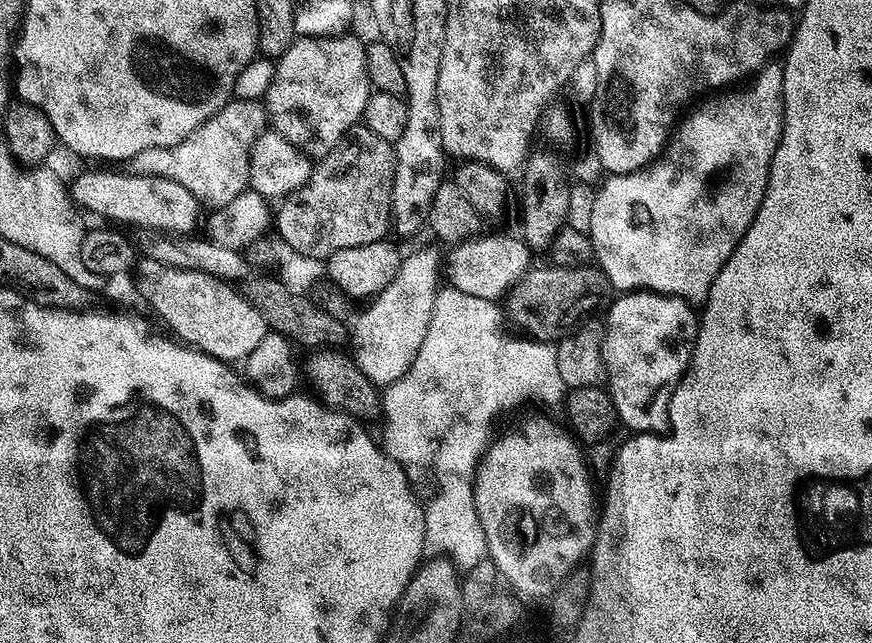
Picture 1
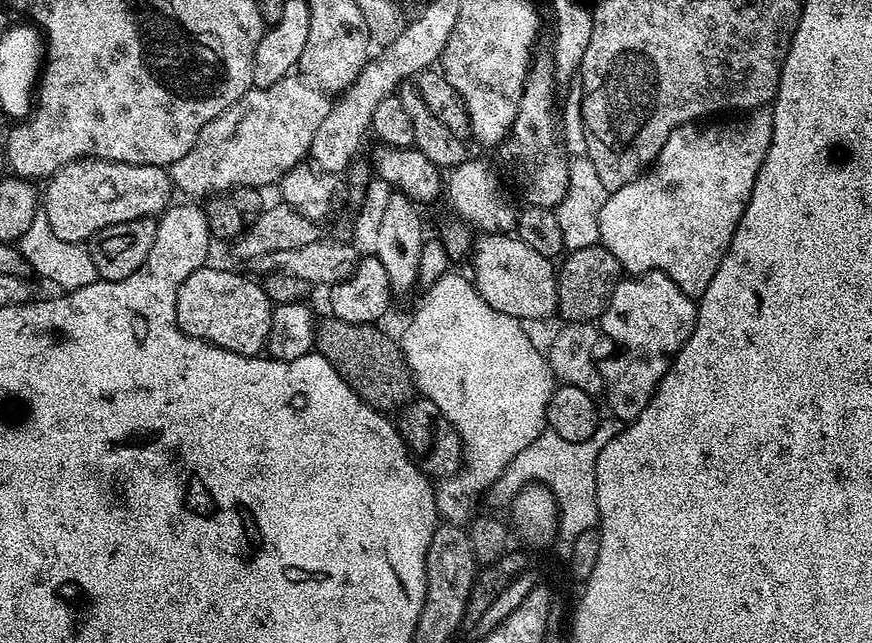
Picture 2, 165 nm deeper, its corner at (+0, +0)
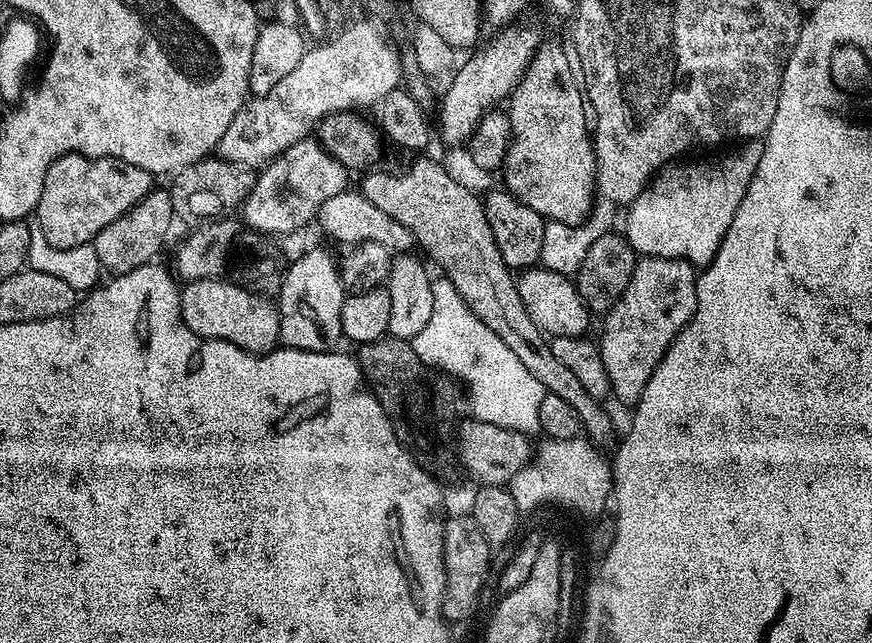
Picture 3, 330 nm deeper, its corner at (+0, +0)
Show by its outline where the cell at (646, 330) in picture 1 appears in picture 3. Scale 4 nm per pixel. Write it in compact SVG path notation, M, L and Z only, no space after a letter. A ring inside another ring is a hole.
M657 256L637 259L636 269L625 292L618 297L616 304L603 317L604 329L600 332L600 340L598 339L600 357L602 366L606 366L606 374L610 378L611 395L617 396L622 403L635 406L640 401L642 390L646 390L646 382L650 382L666 350L674 342L676 335L690 322L696 309L697 275L697 269L688 260L658 258Z

